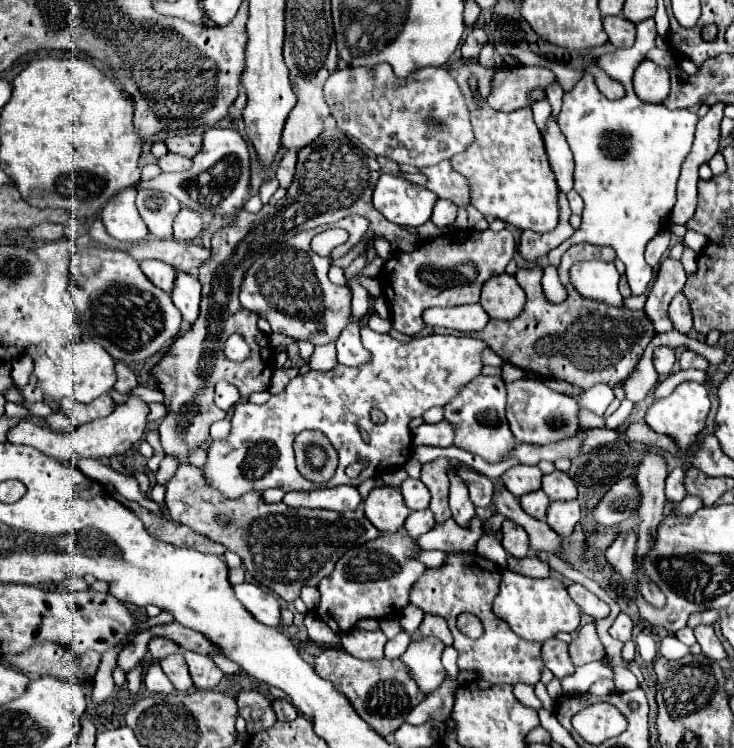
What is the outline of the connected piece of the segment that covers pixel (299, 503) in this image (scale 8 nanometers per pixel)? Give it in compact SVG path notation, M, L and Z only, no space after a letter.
M339 485L333 489L315 489L315 491L291 491L285 493L283 503L291 507L309 507L309 509L331 509L331 511L351 511L361 503L357 487Z

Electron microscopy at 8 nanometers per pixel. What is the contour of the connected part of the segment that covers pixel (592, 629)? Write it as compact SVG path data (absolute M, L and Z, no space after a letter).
M587 623L579 629L579 633L575 635L575 639L569 645L569 655L575 667L605 657L605 649L597 635L595 623Z

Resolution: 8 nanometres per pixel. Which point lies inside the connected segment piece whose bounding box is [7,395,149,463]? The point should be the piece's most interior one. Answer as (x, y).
(112, 435)

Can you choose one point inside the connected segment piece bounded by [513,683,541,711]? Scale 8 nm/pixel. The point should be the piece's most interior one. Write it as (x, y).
(525, 694)

